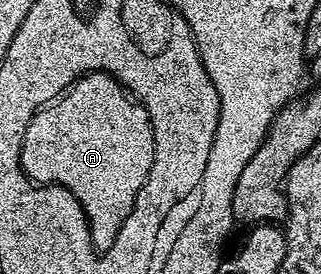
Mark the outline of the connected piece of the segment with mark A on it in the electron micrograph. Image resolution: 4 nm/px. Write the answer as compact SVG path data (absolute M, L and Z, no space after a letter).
M95 70L73 82L55 102L41 108L30 124L26 124L20 159L31 182L42 186L61 186L75 196L88 221L92 247L97 254L105 254L114 245L114 240L118 240L126 216L130 216L142 184L146 184L154 164L154 132L150 116L144 105L133 98L117 78Z

